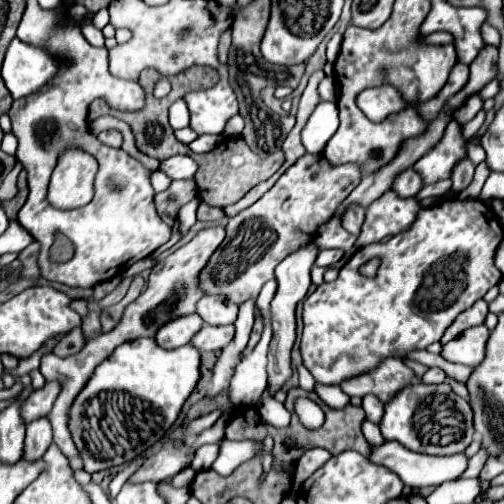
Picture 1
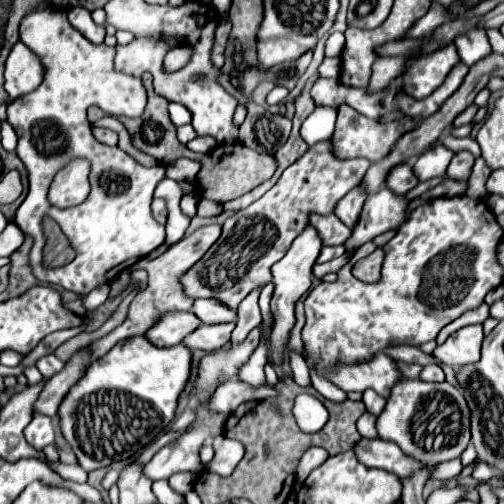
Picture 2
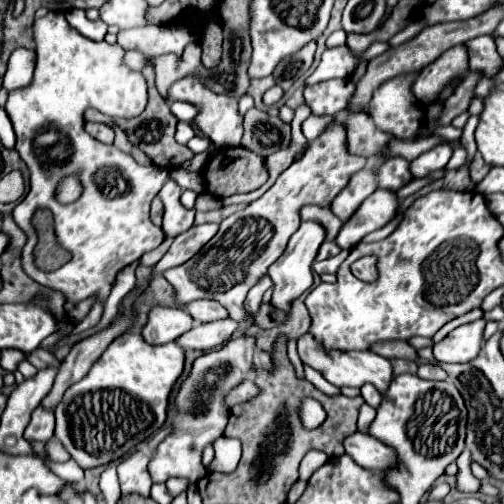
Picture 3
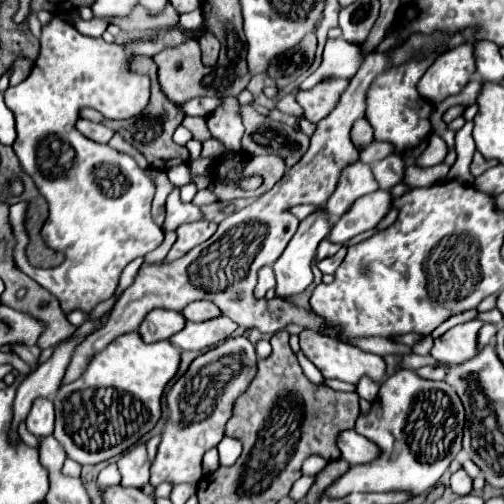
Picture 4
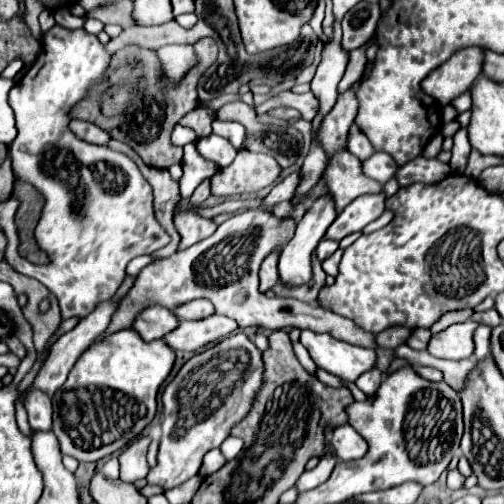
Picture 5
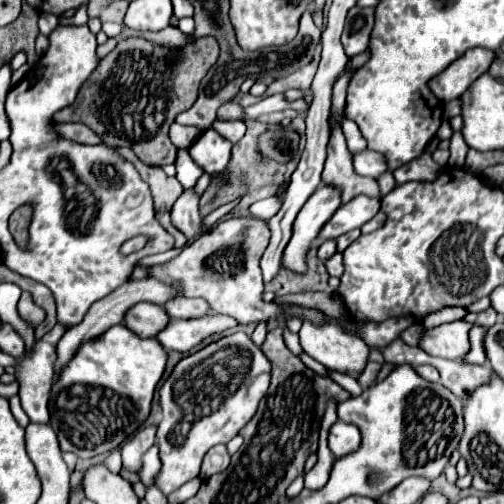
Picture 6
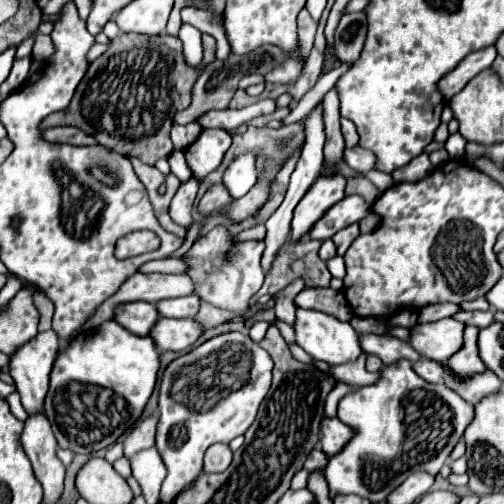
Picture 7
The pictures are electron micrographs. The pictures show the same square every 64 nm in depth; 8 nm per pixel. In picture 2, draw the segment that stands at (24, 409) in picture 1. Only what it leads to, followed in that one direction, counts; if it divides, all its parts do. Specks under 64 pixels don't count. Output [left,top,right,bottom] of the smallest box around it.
[34,348,88,418]

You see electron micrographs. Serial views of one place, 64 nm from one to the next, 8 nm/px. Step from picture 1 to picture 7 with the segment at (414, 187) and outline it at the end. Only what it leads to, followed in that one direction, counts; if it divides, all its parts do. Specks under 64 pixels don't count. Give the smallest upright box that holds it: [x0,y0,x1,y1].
[346,146,378,174]

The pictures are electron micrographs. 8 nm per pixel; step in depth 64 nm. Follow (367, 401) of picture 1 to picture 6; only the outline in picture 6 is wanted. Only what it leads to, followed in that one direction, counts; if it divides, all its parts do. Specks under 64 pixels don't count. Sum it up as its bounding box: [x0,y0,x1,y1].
[358,362,380,388]

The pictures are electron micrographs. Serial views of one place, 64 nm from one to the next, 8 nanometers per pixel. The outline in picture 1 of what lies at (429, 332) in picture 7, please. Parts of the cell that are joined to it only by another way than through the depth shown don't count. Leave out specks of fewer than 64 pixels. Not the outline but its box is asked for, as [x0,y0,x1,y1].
[442,324,490,366]

